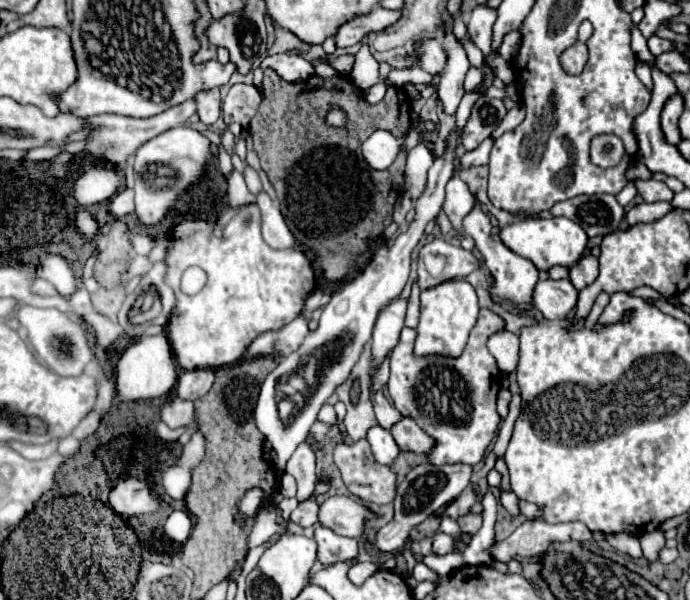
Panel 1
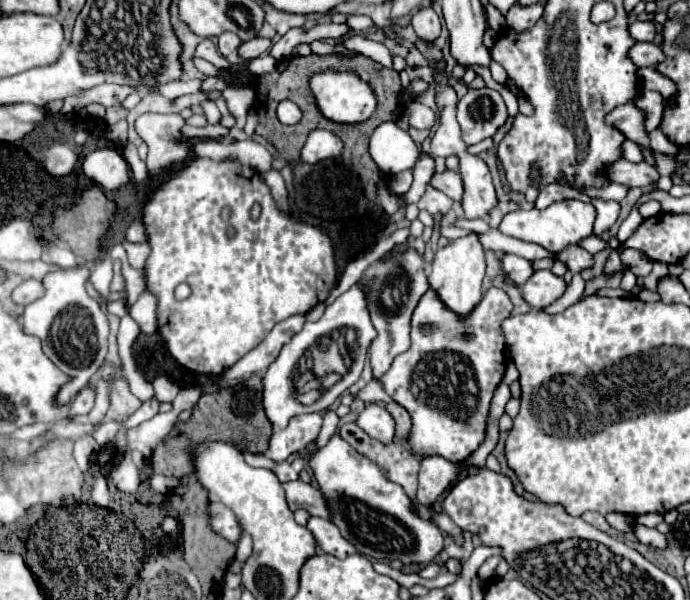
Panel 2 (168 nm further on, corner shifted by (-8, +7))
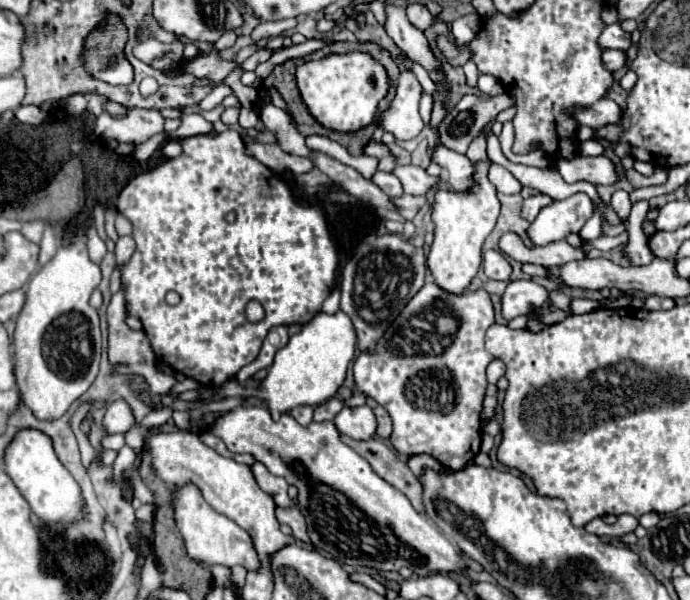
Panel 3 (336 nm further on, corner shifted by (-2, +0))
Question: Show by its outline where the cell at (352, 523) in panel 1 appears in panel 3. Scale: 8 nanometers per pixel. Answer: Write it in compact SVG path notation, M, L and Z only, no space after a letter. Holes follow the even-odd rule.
M258 461L254 463L252 473L254 473L258 485L260 485L268 495L272 495L272 499L276 501L278 507L284 507L284 509L294 507L294 501L288 497L288 483L286 483L284 477L272 475L272 473L270 473L262 463L258 463Z

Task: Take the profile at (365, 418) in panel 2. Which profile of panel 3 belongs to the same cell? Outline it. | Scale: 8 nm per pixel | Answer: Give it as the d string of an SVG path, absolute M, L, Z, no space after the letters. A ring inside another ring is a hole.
M368 405L362 407L354 407L354 409L342 409L336 419L334 419L336 429L342 435L348 435L352 439L360 439L360 441L368 441L376 435L376 417L374 411Z

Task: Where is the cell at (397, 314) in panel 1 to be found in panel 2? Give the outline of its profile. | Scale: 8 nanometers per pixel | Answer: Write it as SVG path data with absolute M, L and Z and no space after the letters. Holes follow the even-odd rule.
M404 244L404 250L394 254L386 252L382 258L372 262L362 278L358 280L360 288L364 288L368 310L372 324L378 332L378 336L370 344L370 362L374 370L374 378L380 378L392 364L392 360L410 348L410 316L418 304L418 300L428 290L428 278L426 278L426 264L422 254L414 250L414 246Z

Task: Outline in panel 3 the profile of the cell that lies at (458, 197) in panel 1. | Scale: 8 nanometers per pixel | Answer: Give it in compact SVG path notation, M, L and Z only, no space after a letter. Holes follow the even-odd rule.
M398 165L394 169L394 175L402 181L404 193L410 195L426 195L430 189L440 185L440 177L432 177L426 173L426 169L416 165Z

